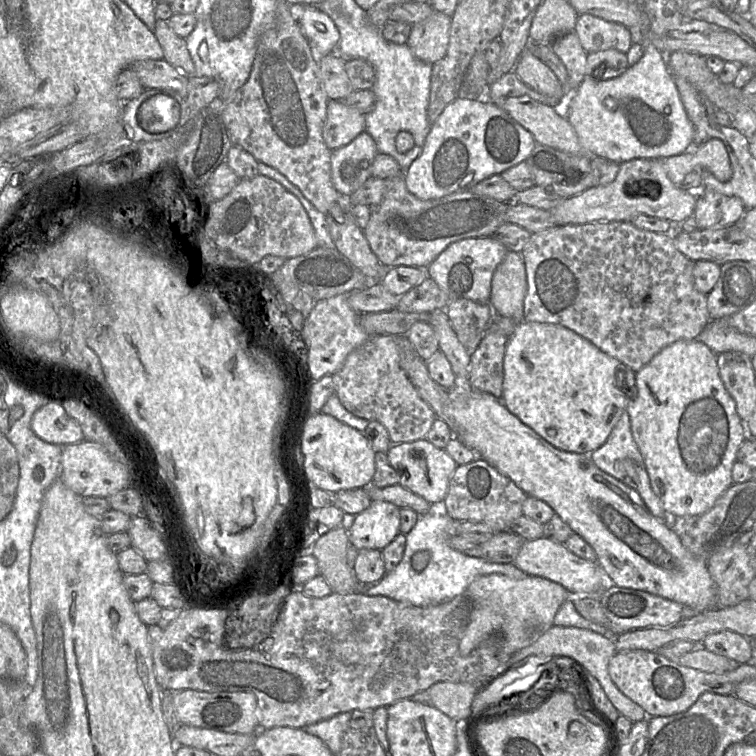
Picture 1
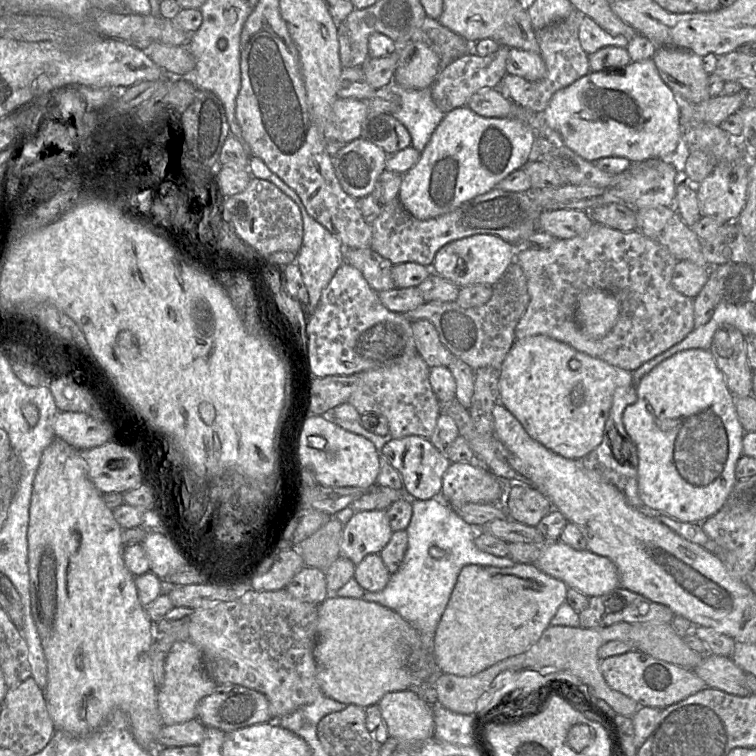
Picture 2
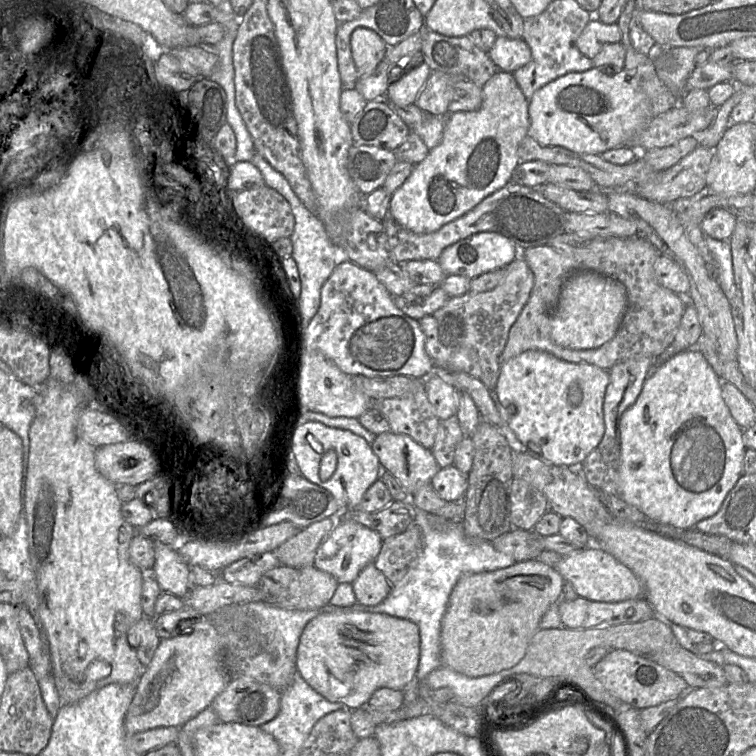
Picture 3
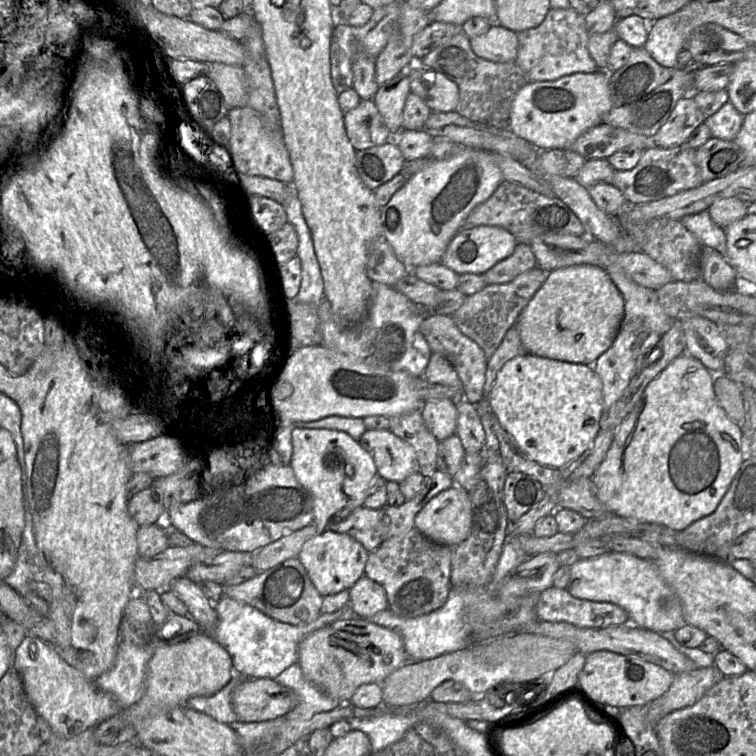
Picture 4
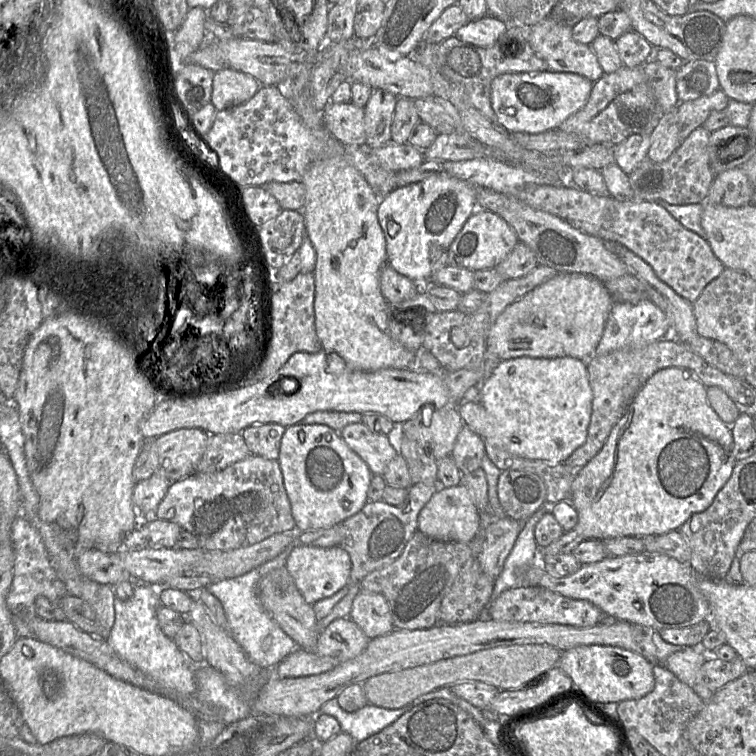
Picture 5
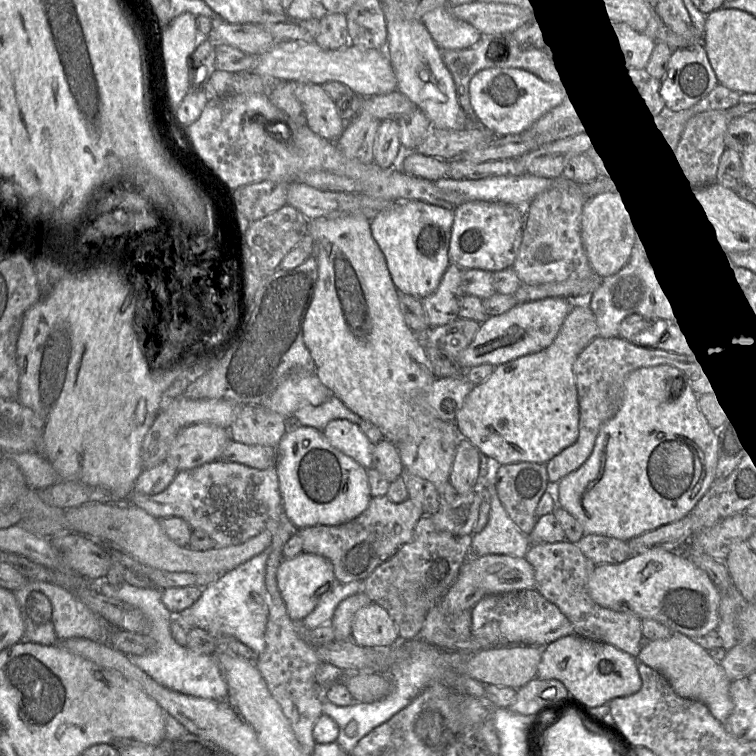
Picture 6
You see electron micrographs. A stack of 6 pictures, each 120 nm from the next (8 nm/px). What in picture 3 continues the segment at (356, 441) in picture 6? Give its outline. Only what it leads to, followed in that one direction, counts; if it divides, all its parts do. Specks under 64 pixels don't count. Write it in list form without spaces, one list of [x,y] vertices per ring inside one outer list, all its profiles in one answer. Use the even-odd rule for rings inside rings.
[[[390,430],[378,434],[371,444],[371,448],[381,466],[390,472],[409,494],[409,499],[419,486],[430,484],[431,479],[440,469],[431,449],[423,447],[406,434],[393,433]]]

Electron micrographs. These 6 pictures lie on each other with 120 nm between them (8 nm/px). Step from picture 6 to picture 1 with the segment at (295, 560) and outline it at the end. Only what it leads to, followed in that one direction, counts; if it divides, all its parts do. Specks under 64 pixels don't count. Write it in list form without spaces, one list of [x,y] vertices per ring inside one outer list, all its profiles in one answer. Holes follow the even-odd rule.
[[[374,500],[370,506],[355,515],[351,528],[347,531],[349,541],[358,549],[382,550],[400,533],[400,508],[390,502]]]

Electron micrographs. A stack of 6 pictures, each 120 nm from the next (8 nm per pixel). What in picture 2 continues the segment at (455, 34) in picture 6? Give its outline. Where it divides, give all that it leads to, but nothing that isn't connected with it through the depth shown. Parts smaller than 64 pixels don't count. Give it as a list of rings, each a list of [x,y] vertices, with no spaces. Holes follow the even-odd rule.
[[[510,48],[506,69],[509,74],[528,81],[543,79],[547,71],[545,62],[539,54],[517,48]]]

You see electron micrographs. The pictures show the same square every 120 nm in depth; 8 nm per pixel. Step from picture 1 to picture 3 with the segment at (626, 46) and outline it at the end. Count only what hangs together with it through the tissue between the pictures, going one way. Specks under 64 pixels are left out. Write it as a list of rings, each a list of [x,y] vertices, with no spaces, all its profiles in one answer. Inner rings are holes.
[[[592,17],[580,34],[577,46],[581,53],[593,59],[609,43],[621,42],[621,31],[616,23],[605,24]]]

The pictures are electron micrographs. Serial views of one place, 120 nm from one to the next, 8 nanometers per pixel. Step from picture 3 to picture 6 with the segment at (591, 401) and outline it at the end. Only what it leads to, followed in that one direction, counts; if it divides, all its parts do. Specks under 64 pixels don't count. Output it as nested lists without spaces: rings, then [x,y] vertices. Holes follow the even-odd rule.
[[[588,298],[573,300],[573,303],[551,345],[497,365],[485,381],[474,385],[456,415],[460,436],[472,442],[495,465],[516,462],[546,464],[579,437],[580,409],[573,365],[580,352],[597,337],[598,327]]]

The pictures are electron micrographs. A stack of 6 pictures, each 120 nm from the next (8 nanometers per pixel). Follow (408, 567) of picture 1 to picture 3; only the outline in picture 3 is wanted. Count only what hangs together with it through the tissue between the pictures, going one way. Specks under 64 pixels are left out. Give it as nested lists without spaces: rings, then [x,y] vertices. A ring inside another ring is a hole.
[[[418,510],[415,523],[422,531],[423,548],[411,562],[404,577],[391,585],[388,596],[381,603],[373,606],[359,603],[353,592],[352,583],[345,582],[338,584],[329,604],[356,611],[385,613],[414,622],[420,635],[419,664],[414,678],[407,687],[412,687],[413,693],[418,698],[428,700],[431,698],[431,689],[426,683],[426,677],[441,665],[442,620],[453,587],[464,574],[491,572],[509,567],[516,561],[496,550],[489,541],[467,537],[460,524],[438,525],[435,516]]]

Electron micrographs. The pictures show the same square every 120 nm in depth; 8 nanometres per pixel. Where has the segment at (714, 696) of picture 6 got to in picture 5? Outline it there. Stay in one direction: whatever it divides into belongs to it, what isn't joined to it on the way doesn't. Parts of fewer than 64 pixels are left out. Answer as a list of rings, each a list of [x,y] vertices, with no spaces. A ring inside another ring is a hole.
[[[683,647],[664,661],[664,667],[694,690],[697,674],[707,660],[707,655],[708,652],[700,651],[697,647]]]

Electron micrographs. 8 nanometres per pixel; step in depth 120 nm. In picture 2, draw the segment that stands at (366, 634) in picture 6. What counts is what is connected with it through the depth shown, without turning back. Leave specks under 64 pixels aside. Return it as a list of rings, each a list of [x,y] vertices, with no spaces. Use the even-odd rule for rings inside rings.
[[[379,553],[366,555],[355,566],[353,577],[361,587],[369,592],[383,590],[390,580],[390,572],[385,566]]]

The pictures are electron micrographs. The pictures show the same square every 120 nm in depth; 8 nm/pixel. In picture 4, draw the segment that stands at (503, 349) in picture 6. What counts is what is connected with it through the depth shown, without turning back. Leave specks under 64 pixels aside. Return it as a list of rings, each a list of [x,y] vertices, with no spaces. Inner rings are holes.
[[[579,264],[547,272],[542,286],[519,315],[515,326],[526,354],[558,361],[593,365],[612,344],[624,317],[624,299],[606,271]]]

